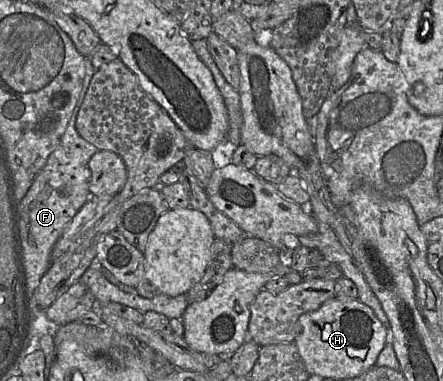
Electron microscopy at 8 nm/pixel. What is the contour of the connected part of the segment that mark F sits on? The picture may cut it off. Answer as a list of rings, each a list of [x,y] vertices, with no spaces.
[[[86,57],[83,86],[66,131],[57,148],[49,156],[46,165],[34,179],[25,197],[20,200],[22,239],[20,263],[25,272],[29,299],[33,297],[42,277],[51,265],[51,255],[55,244],[90,198],[91,171],[89,161],[99,149],[80,136],[76,129],[76,121],[96,70],[90,59]]]

